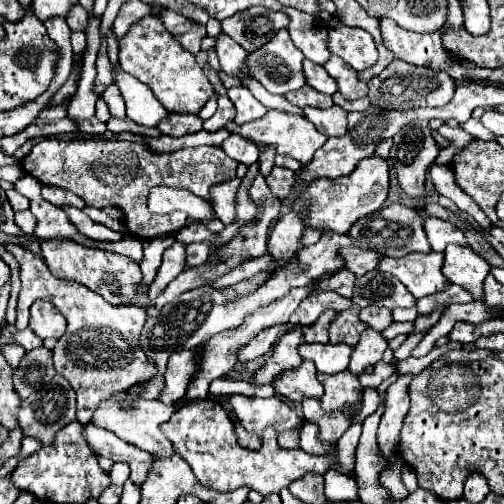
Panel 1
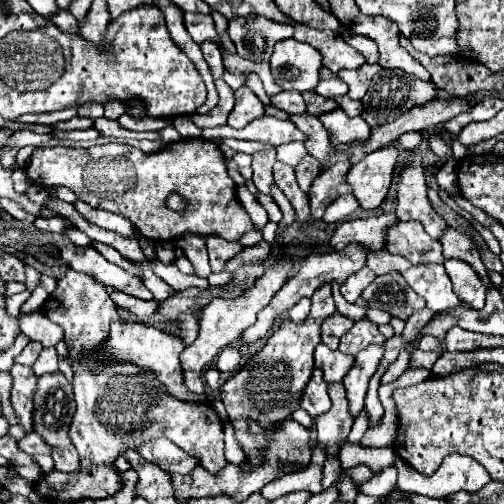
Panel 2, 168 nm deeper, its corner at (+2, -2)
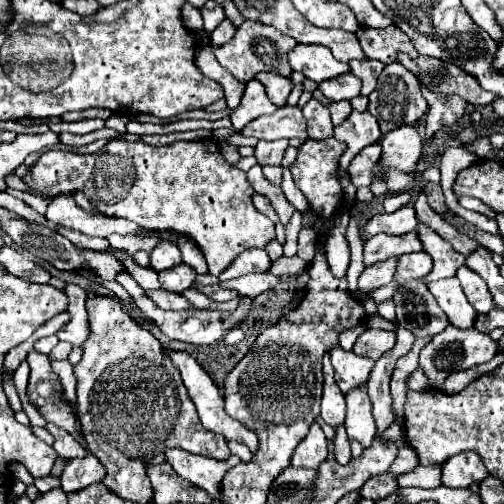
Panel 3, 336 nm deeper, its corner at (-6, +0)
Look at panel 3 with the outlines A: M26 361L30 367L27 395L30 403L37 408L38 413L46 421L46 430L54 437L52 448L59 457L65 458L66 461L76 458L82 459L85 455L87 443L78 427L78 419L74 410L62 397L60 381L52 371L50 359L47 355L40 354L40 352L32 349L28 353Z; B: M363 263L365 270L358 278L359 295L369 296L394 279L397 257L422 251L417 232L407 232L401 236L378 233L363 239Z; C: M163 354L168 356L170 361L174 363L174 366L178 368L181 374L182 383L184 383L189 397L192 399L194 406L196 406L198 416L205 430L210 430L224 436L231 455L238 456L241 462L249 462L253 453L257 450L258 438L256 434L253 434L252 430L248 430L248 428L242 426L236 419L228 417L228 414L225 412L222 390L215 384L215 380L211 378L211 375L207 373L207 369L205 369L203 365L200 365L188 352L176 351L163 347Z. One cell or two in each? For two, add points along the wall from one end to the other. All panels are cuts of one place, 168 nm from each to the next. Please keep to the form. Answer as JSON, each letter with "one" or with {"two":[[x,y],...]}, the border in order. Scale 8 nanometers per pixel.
{"A":{"two":[[47,423],[52,422],[62,427],[85,448]]},"B":{"two":[[396,257],[388,257],[365,268]]},"C":{"two":[[226,440],[237,439],[252,453]]}}

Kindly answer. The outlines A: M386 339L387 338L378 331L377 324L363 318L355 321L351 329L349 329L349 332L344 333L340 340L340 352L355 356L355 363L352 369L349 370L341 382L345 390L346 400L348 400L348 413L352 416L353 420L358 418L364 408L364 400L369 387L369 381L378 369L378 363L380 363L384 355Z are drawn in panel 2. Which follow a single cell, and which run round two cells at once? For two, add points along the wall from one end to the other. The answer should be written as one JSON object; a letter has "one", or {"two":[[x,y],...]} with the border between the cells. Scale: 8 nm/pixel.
{"A":{"two":[[383,345],[370,344],[364,347],[356,356]]}}

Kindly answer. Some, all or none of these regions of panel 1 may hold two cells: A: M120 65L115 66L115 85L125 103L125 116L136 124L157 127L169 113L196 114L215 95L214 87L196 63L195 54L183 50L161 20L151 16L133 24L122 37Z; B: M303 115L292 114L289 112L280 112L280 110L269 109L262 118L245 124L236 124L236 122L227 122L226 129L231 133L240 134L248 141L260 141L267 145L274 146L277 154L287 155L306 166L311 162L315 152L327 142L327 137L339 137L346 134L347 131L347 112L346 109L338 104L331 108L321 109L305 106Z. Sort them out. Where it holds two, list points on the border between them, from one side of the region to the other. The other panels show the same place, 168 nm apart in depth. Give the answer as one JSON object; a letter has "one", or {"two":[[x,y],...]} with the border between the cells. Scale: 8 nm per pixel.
{"A":{"two":[[120,65],[124,71],[144,83],[168,113]]},"B":{"two":[[302,115],[314,126],[326,137]]}}

